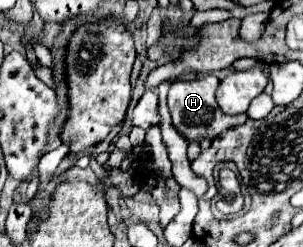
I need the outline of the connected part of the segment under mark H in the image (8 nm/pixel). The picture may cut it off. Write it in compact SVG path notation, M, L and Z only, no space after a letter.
M203 75L197 77L193 81L175 81L169 89L169 97L167 97L167 105L169 105L169 113L173 119L173 127L191 143L199 143L201 139L213 139L217 135L221 135L225 129L233 129L241 123L245 123L249 117L247 115L235 115L229 117L225 115L217 101L215 101L215 91L217 91L219 79L215 75Z

